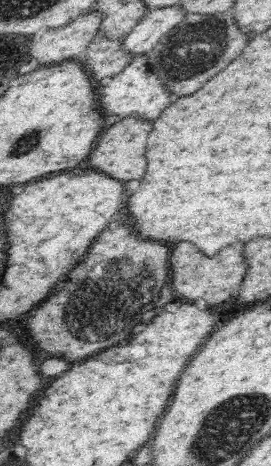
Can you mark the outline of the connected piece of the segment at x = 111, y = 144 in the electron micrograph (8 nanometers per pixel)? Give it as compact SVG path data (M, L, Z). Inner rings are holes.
M137 112L121 117L115 125L111 125L103 131L97 147L87 159L86 165L109 172L111 175L119 175L121 179L143 177L147 173L147 141L154 131L155 125L155 118L147 118Z

